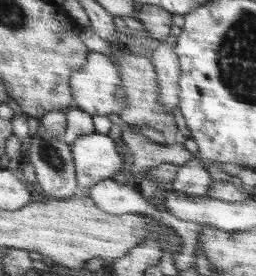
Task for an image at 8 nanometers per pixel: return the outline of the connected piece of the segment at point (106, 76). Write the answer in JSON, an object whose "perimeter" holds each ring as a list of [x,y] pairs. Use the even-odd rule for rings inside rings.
{"perimeter":[[[89,51],[87,62],[71,76],[73,100],[69,103],[69,108],[80,108],[92,115],[118,119],[121,110],[127,108],[127,98],[119,100],[115,97],[115,92],[121,85],[120,72],[113,59],[103,53]]]}

